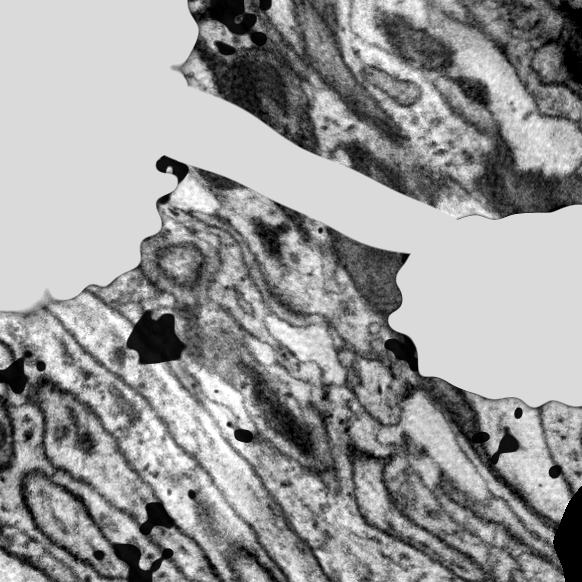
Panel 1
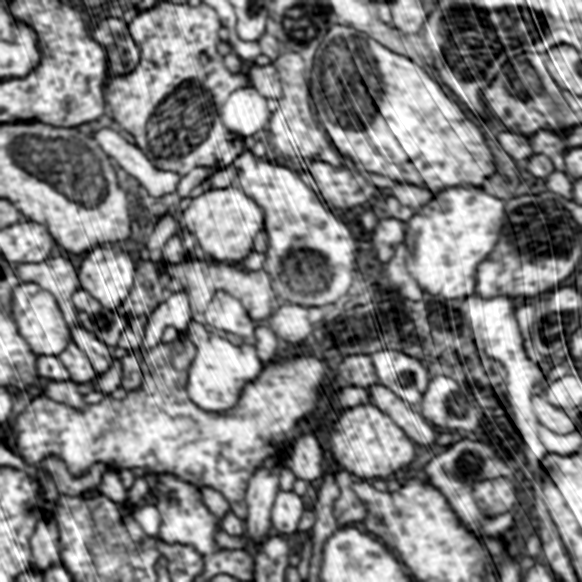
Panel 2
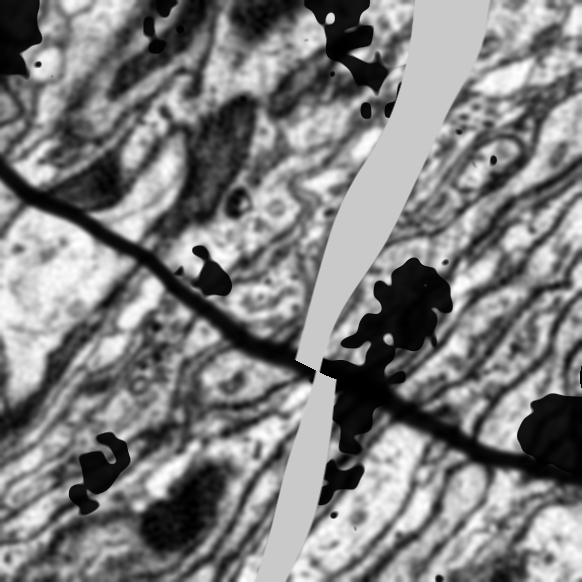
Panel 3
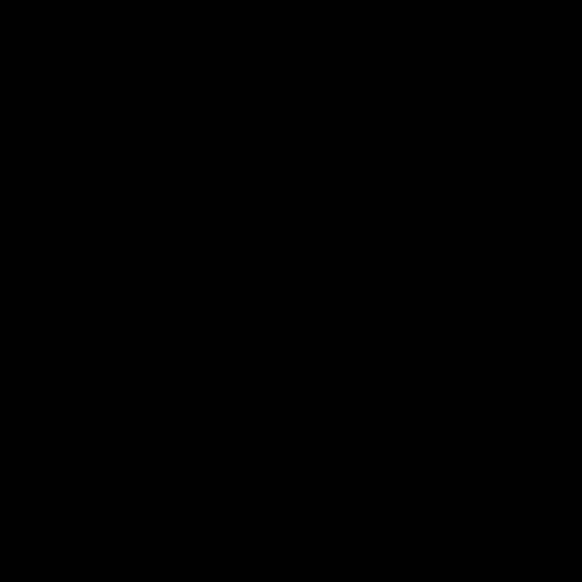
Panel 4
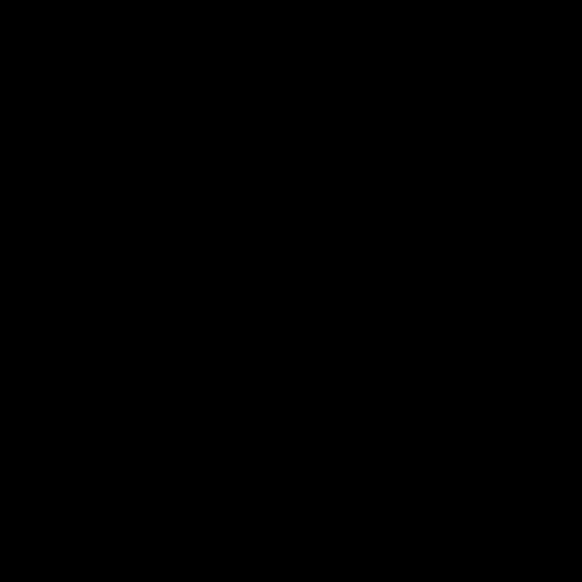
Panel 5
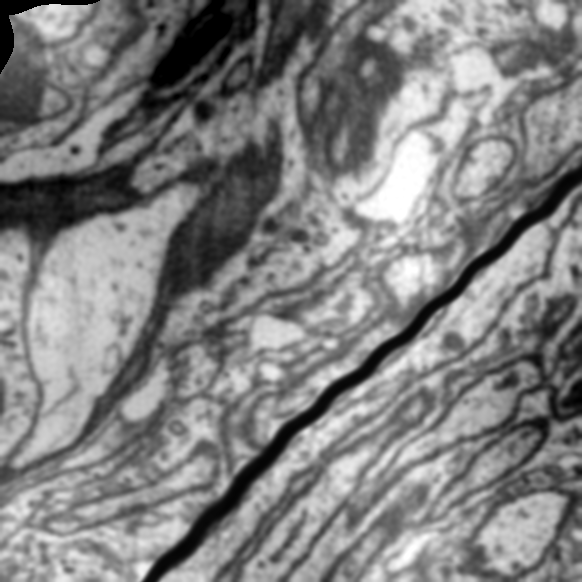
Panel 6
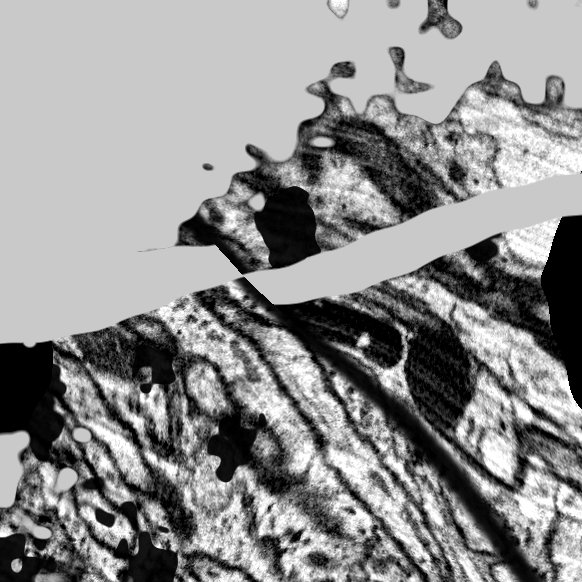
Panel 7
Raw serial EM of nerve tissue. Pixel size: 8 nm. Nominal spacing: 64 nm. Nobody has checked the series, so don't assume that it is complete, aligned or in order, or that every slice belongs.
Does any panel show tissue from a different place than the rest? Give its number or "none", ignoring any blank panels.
2

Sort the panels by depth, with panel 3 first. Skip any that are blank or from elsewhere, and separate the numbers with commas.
3, 6, 1, 7

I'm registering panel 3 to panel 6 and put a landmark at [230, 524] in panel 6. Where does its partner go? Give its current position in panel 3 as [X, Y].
[240, 523]

